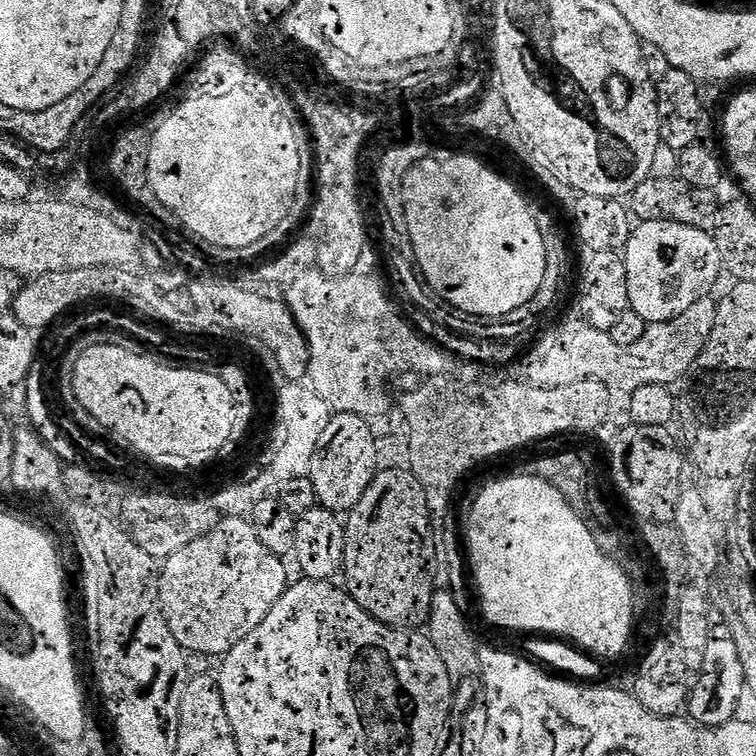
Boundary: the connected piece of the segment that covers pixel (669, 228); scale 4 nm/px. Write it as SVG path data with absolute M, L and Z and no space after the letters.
M645 220L637 223L632 229L632 237L622 250L622 266L626 270L626 286L628 287L628 307L644 319L645 325L666 322L670 318L678 318L694 302L709 295L716 284L716 279L722 276L722 265L715 235L703 232L694 226L682 226L678 222L665 220Z

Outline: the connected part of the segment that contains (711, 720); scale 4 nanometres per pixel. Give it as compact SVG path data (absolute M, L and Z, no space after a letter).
M721 620L712 623L711 637L704 647L700 669L699 682L695 686L694 694L689 698L688 714L692 722L700 727L717 728L737 719L742 698L747 691L744 666L732 640L732 634Z

